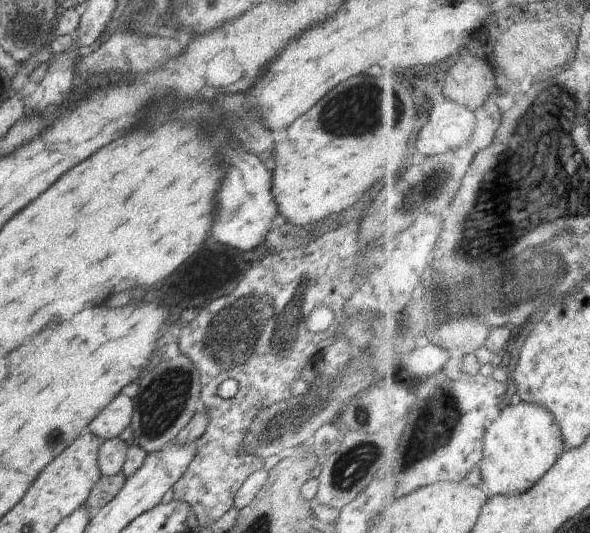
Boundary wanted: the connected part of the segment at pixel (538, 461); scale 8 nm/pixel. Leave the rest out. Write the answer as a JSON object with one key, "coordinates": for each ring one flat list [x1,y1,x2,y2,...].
{"coordinates":[[525,401,517,405,509,404,502,411,500,418,488,427,485,437,485,455,479,467,482,469,482,477,485,477,485,483,489,485,487,491,491,491,490,494,495,496,515,497,527,494,556,467,566,451,561,425,557,423,557,417,547,411,545,406]]}

